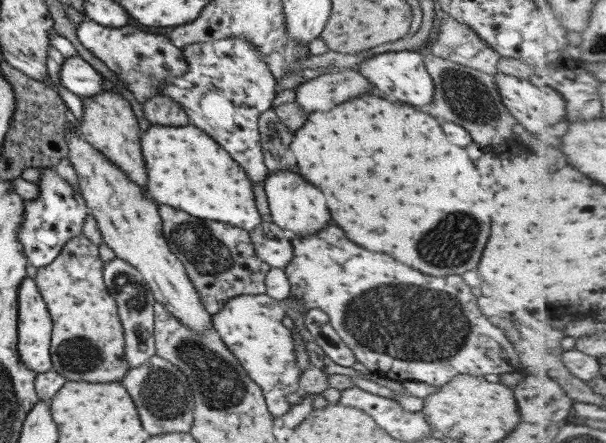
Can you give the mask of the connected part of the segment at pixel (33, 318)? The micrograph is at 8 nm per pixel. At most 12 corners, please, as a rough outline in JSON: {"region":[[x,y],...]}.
{"region":[[31,277],[18,288],[18,353],[27,368],[53,369],[47,306]]}

